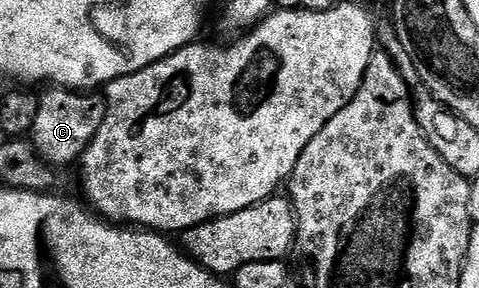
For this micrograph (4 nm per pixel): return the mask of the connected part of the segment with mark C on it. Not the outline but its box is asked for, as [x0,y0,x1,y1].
[31,87,105,167]

